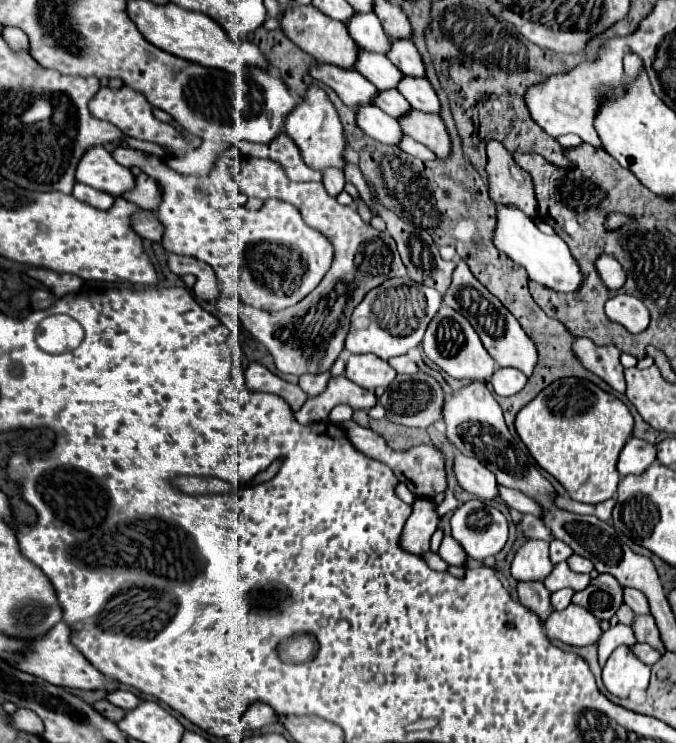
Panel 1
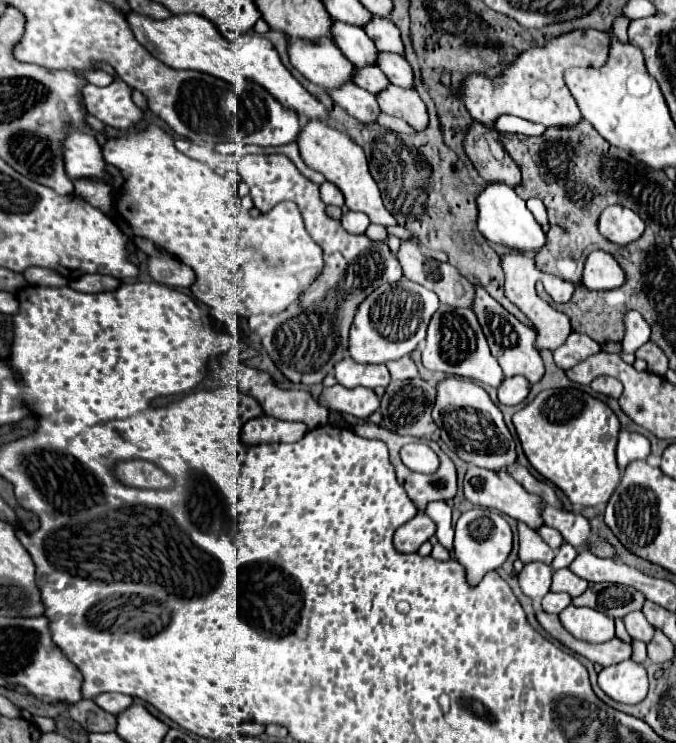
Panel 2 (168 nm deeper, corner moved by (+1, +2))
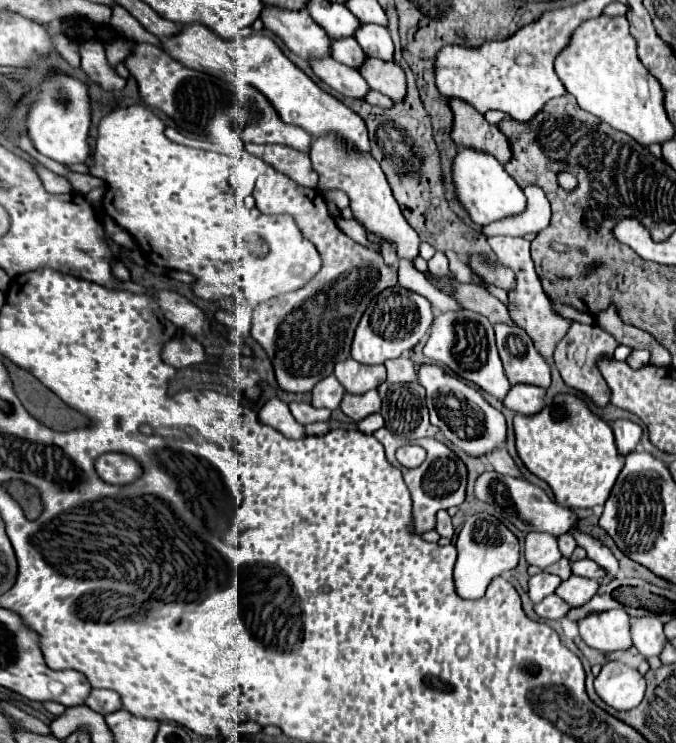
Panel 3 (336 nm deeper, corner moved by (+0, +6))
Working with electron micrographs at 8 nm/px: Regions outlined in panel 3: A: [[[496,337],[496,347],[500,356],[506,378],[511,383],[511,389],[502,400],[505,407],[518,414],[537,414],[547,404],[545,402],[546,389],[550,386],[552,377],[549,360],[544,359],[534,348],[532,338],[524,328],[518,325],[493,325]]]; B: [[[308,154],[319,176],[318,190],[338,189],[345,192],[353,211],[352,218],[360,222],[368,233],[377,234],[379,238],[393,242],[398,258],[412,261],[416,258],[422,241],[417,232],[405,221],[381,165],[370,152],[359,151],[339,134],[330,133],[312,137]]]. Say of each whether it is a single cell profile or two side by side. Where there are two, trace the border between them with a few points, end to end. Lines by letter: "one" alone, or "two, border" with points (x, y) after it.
A: two, border (512, 385), (524, 382), (545, 389)
B: one

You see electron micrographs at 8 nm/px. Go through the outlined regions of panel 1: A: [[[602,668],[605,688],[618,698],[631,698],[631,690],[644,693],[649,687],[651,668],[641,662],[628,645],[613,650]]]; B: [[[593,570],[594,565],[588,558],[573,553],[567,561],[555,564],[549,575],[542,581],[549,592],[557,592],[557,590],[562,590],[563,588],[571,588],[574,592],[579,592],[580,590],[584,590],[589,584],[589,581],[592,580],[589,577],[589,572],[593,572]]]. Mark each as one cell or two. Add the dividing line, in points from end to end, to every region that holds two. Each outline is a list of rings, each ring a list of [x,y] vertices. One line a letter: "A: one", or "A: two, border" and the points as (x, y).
A: one
B: two, border (566, 561), (568, 566), (574, 571), (588, 574)

